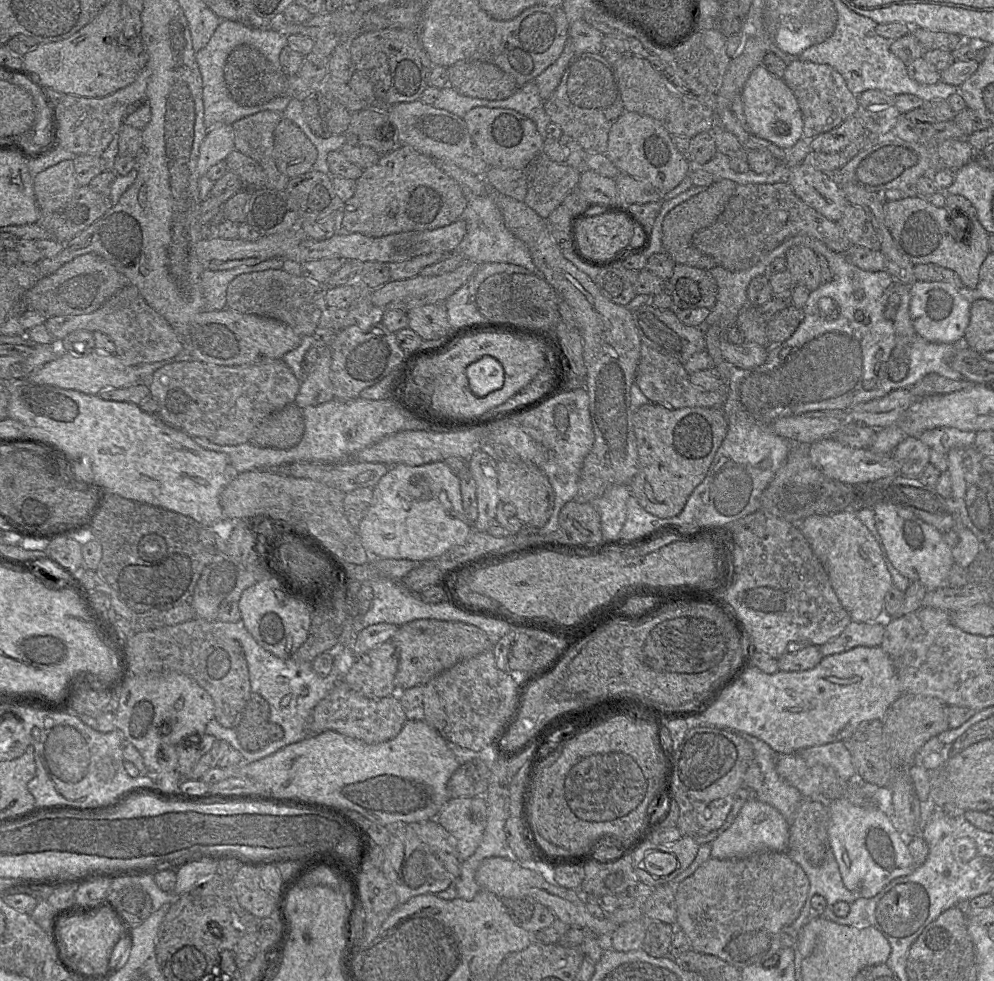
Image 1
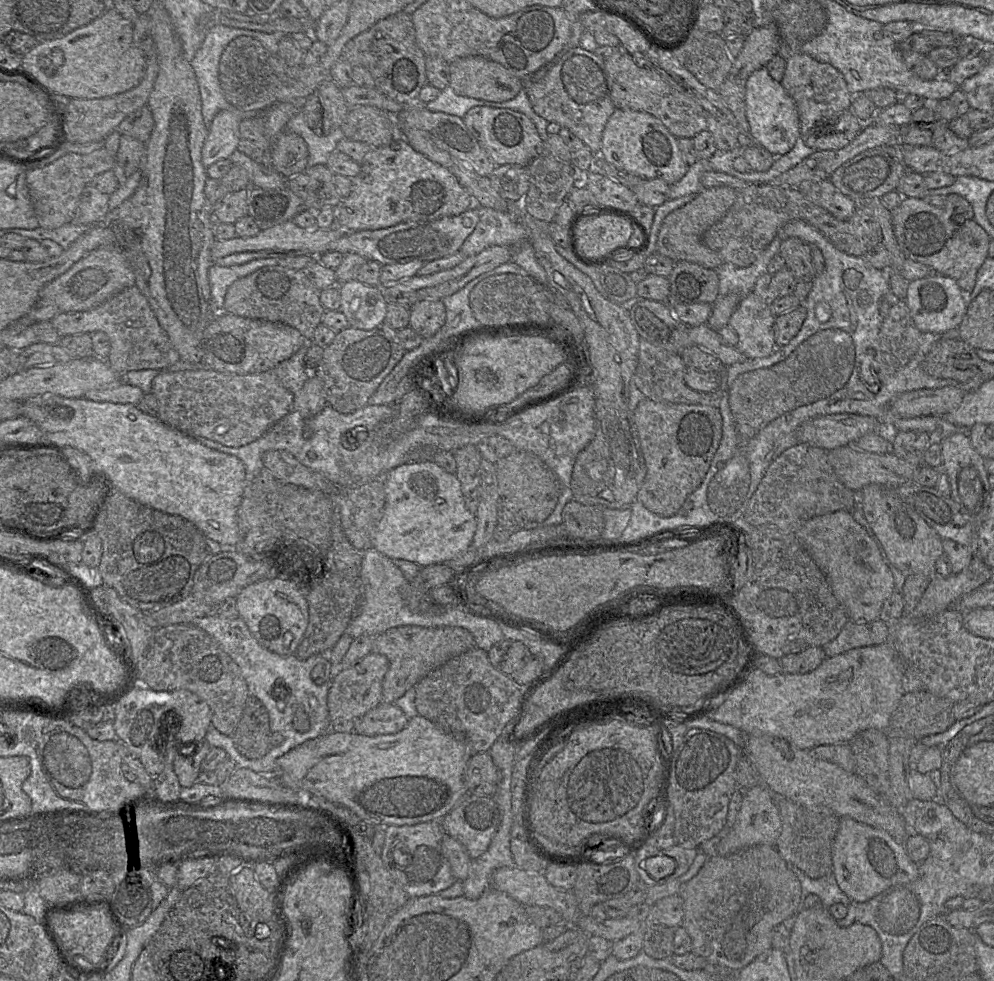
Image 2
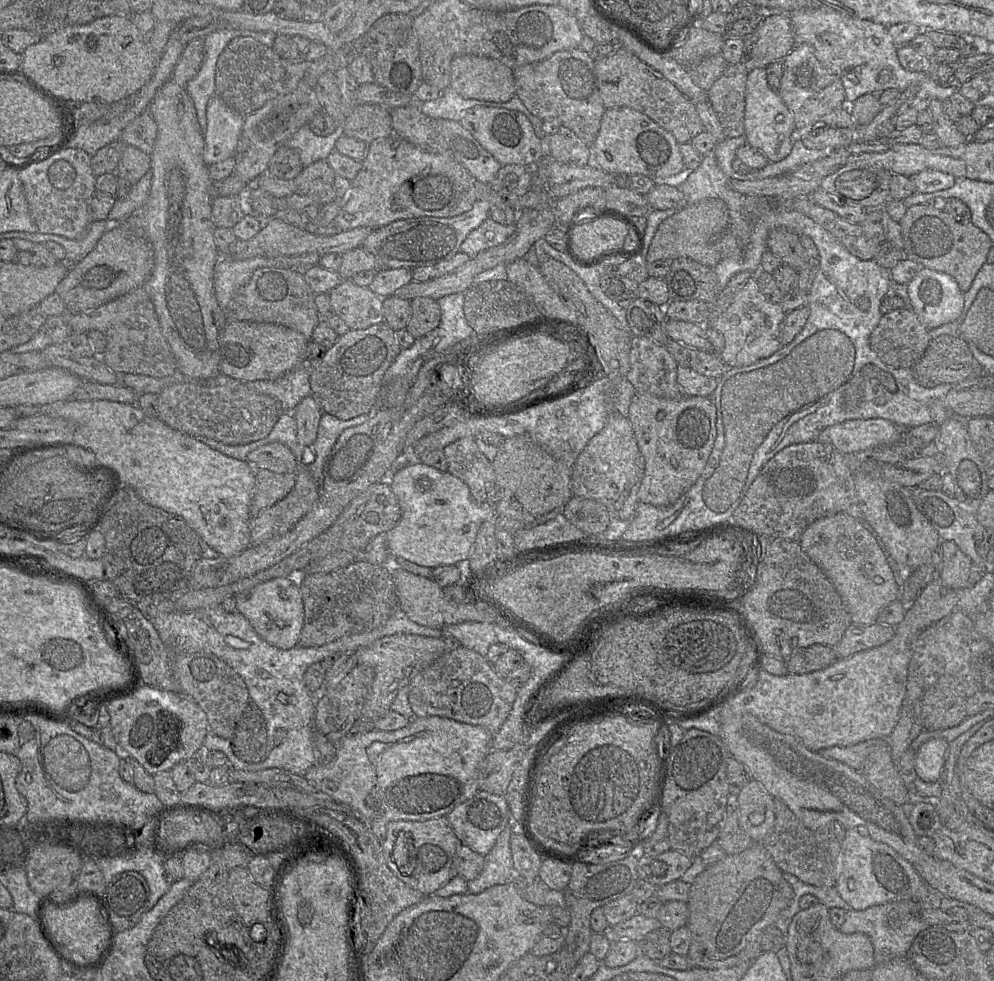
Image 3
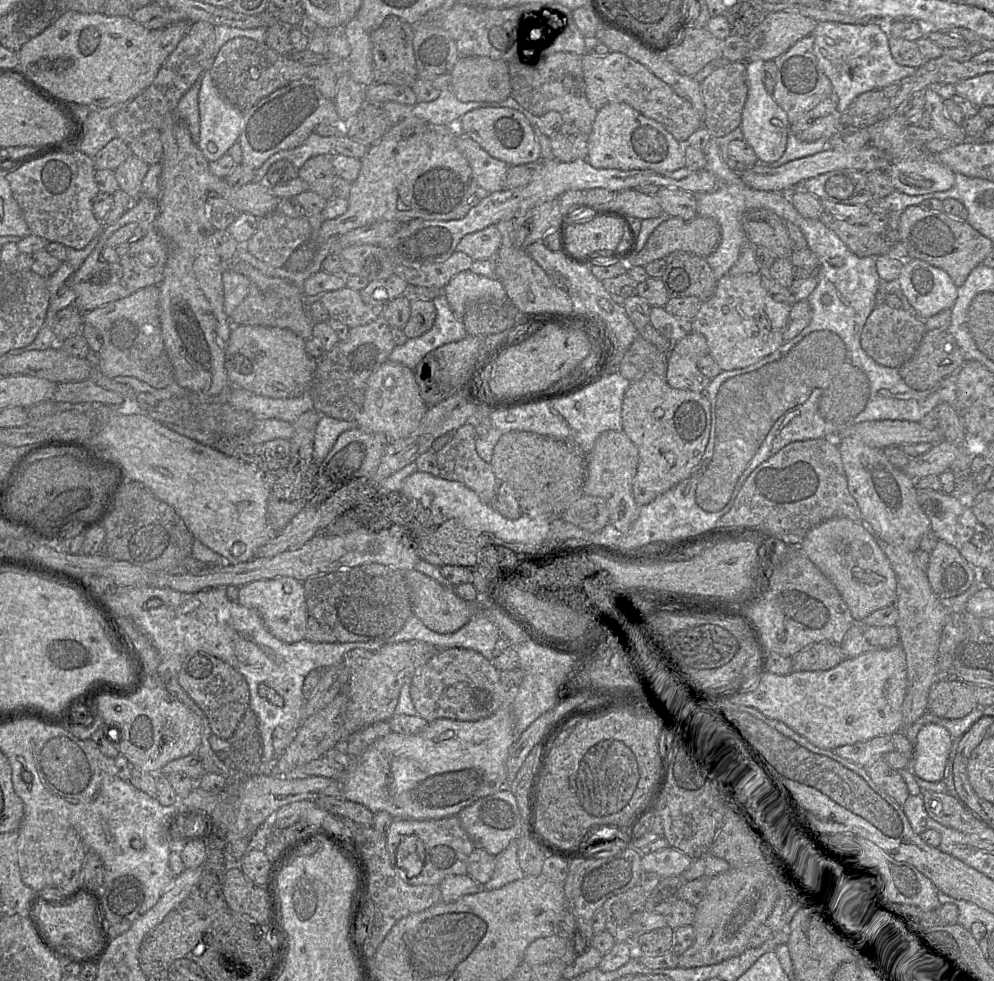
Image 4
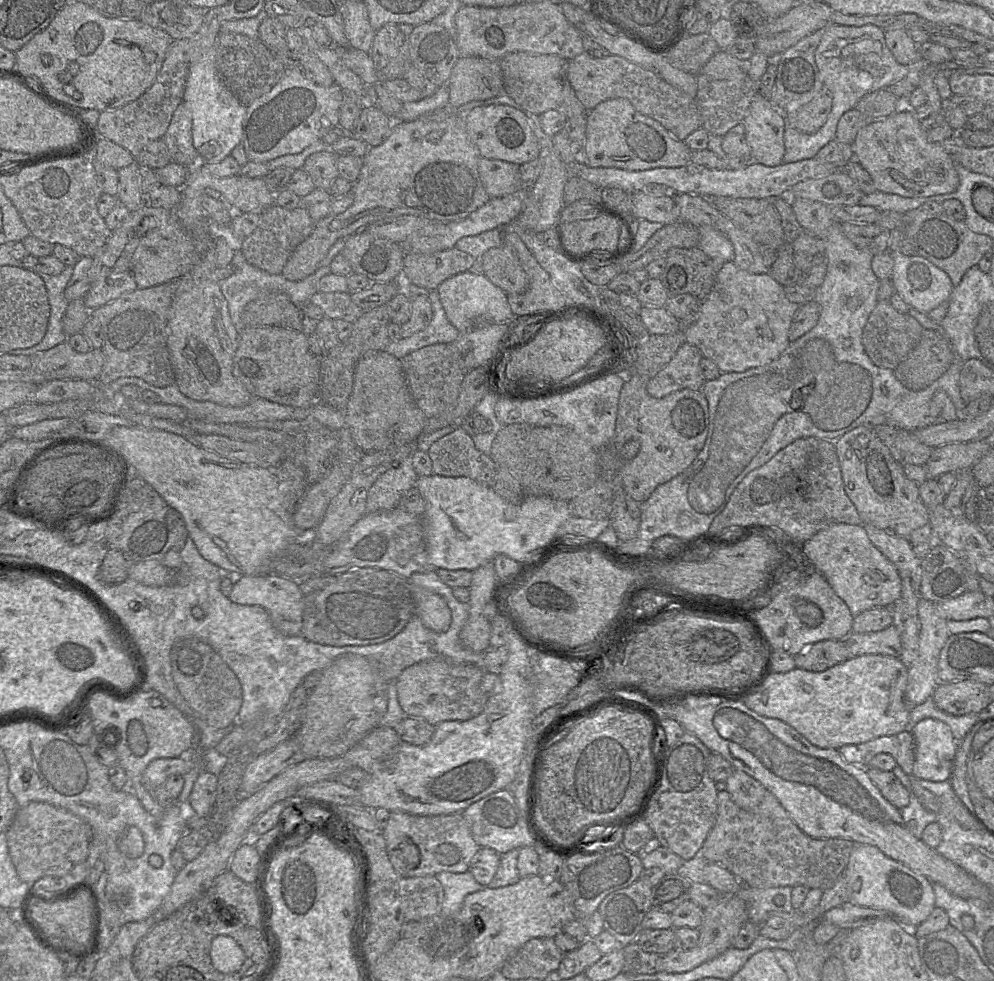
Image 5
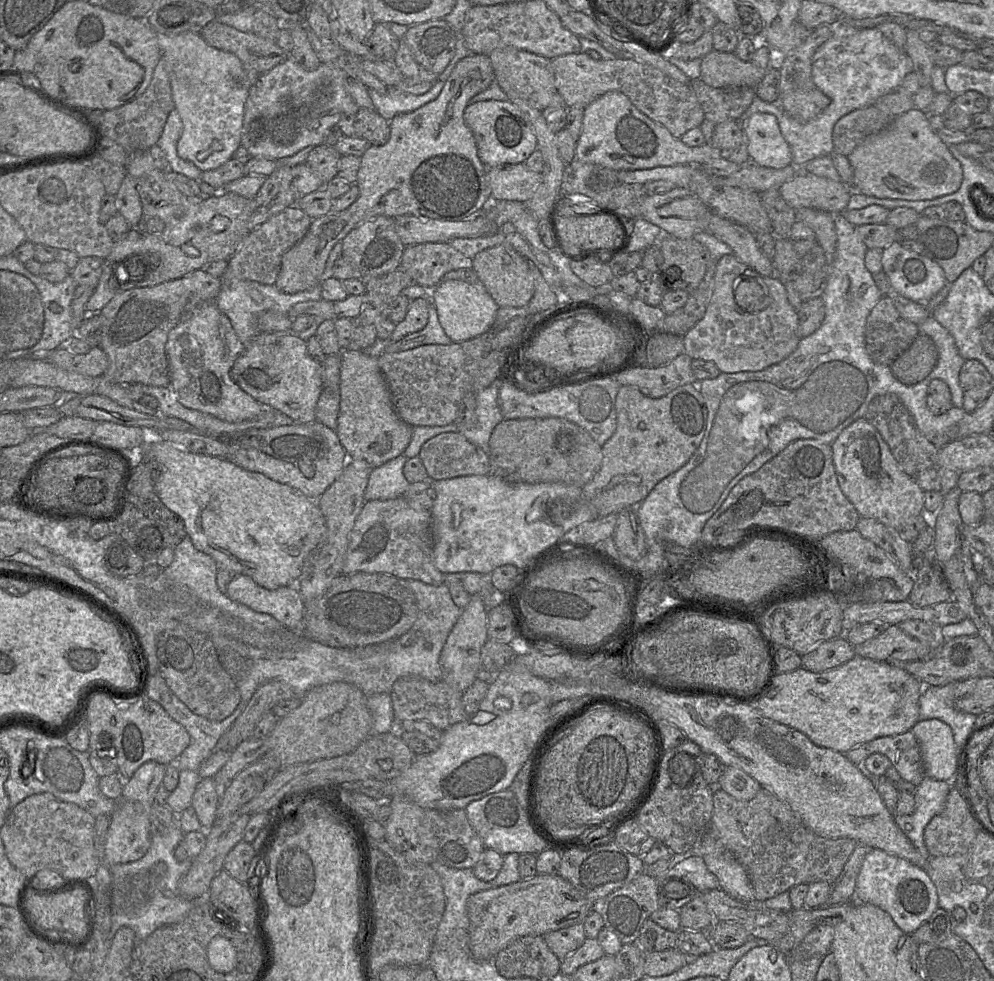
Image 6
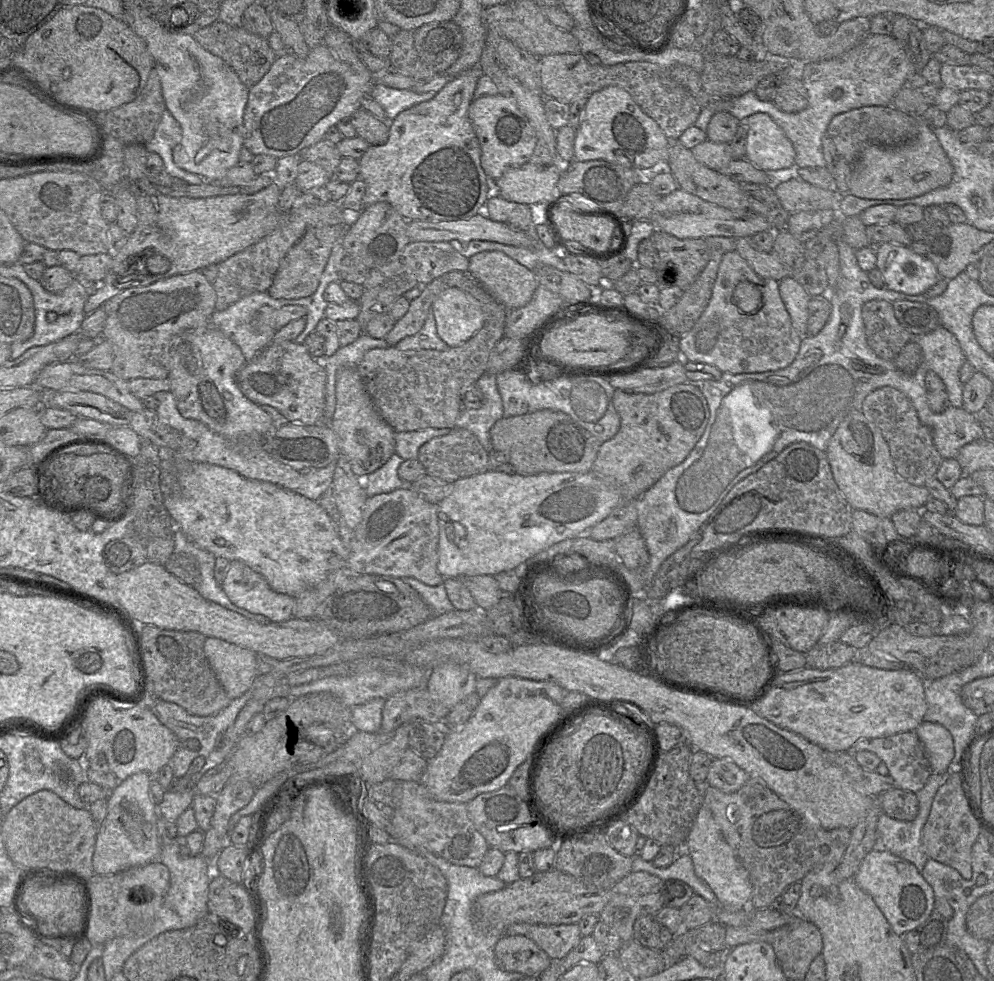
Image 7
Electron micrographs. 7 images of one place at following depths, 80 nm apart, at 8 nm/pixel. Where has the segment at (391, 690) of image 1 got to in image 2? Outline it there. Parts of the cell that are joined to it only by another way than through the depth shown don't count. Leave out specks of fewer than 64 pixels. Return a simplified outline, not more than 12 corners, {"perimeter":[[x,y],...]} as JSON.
{"perimeter":[[369,653],[332,679],[331,731],[354,732],[382,700],[389,660]]}

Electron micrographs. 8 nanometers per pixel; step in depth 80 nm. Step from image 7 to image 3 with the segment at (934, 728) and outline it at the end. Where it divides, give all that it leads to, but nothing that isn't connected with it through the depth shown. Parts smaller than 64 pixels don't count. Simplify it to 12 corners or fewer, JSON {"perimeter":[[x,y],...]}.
{"perimeter":[[943,739],[919,747],[914,771],[938,781],[948,753]]}

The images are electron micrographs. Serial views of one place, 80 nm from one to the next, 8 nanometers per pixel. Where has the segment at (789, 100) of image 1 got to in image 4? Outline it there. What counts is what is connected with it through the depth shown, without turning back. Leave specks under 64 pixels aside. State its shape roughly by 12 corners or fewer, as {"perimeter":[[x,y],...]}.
{"perimeter":[[763,60],[745,62],[743,139],[758,162],[781,158],[791,125],[763,83]]}

